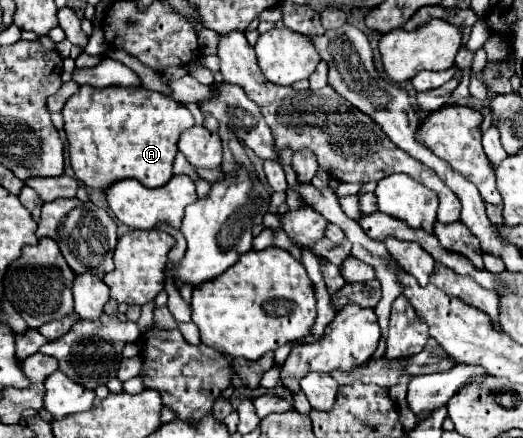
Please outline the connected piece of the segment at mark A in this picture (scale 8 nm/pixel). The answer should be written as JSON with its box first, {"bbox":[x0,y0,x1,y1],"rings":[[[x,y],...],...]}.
{"bbox":[62,84,194,192],"rings":[[[84,84],[80,86],[78,94],[68,98],[66,106],[62,108],[62,116],[64,116],[64,132],[68,140],[70,164],[74,174],[82,184],[100,192],[106,192],[106,188],[110,188],[114,182],[126,178],[134,178],[146,188],[164,186],[172,178],[172,162],[178,152],[178,138],[184,130],[194,126],[192,114],[172,98],[146,88],[128,90],[122,86],[108,86],[102,90],[94,90],[92,86]]]}

